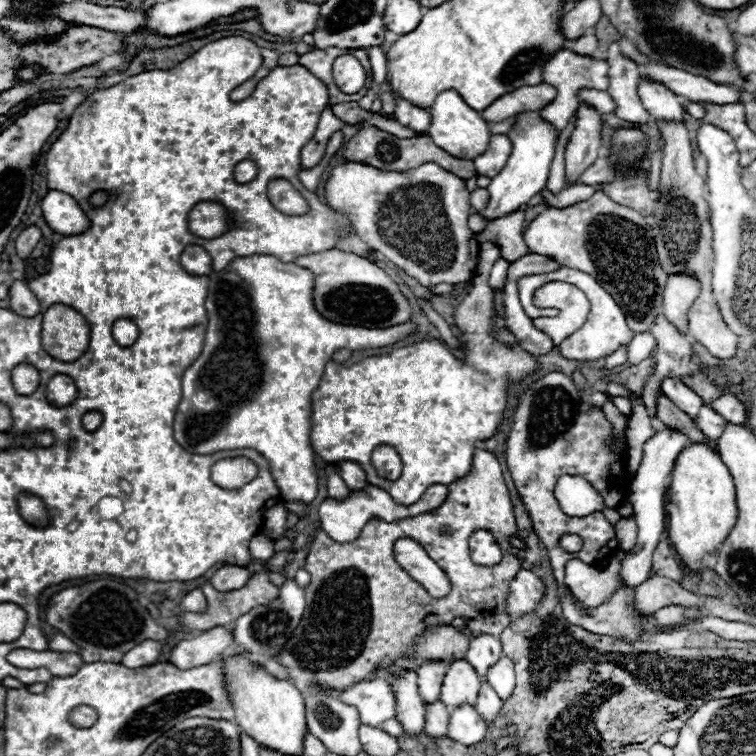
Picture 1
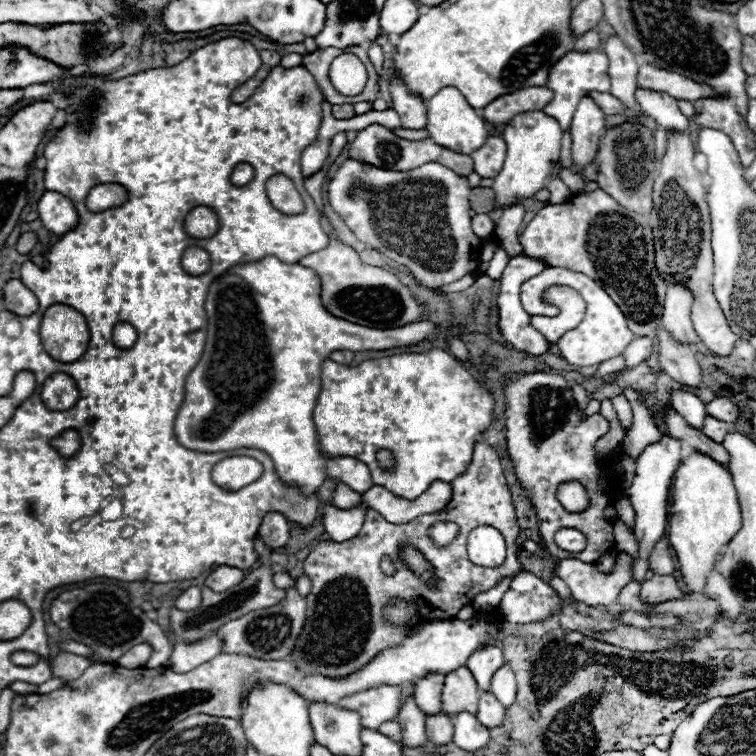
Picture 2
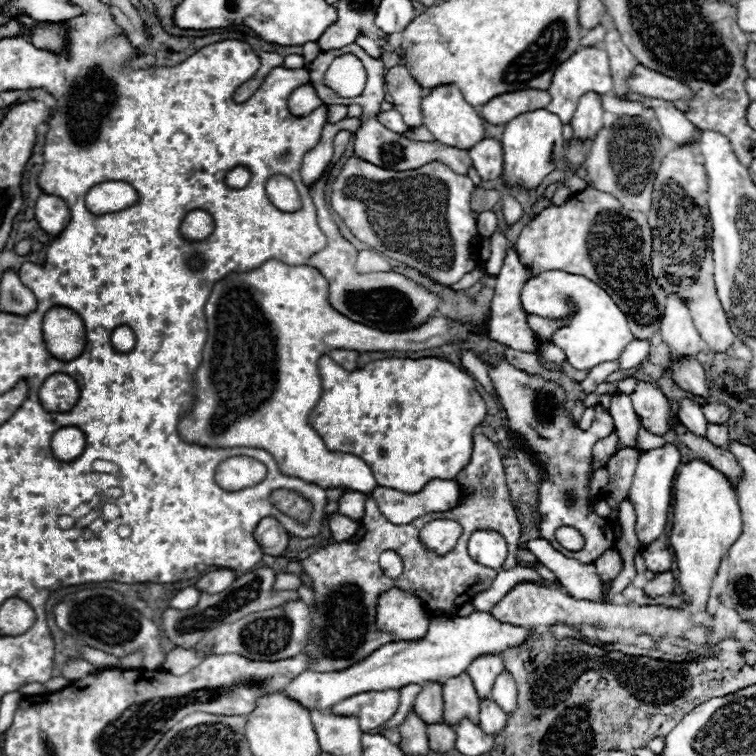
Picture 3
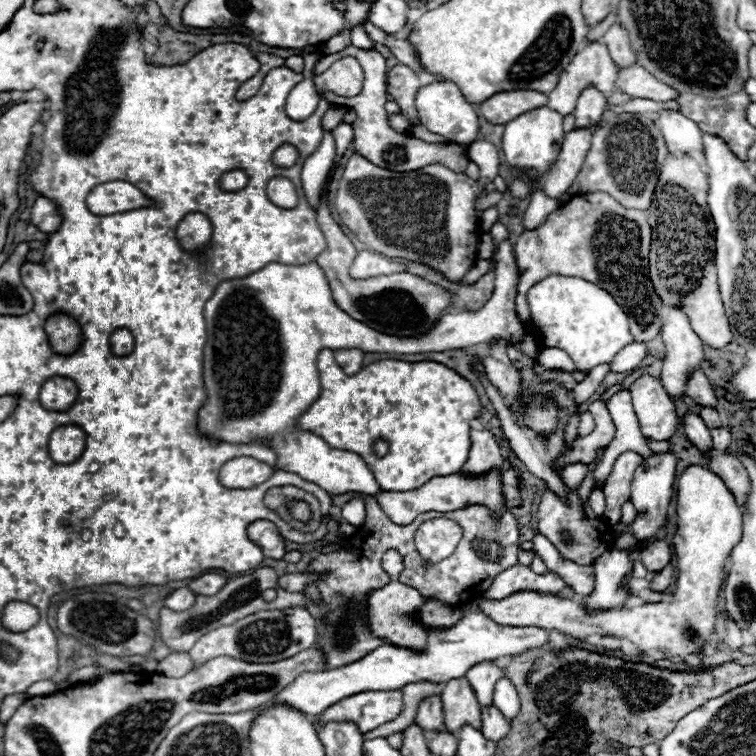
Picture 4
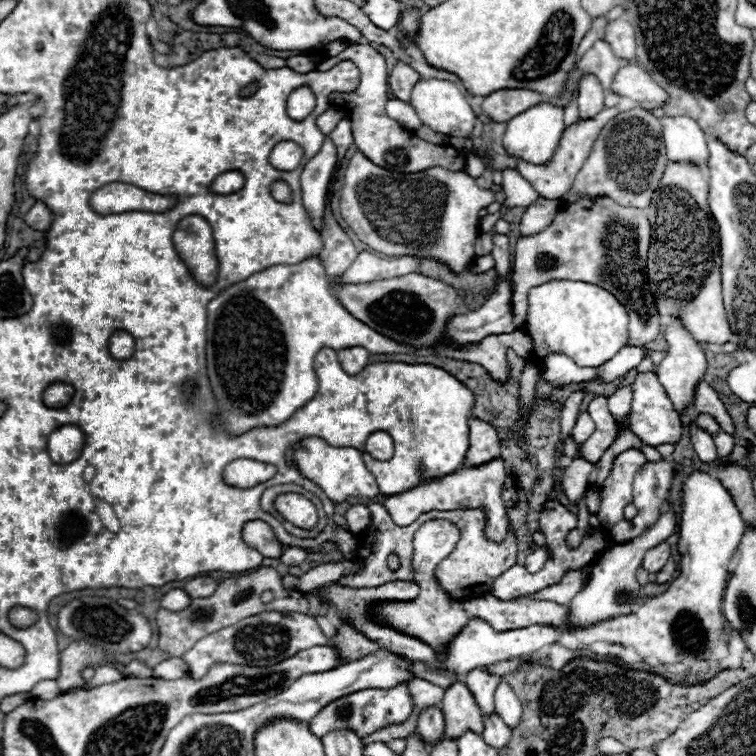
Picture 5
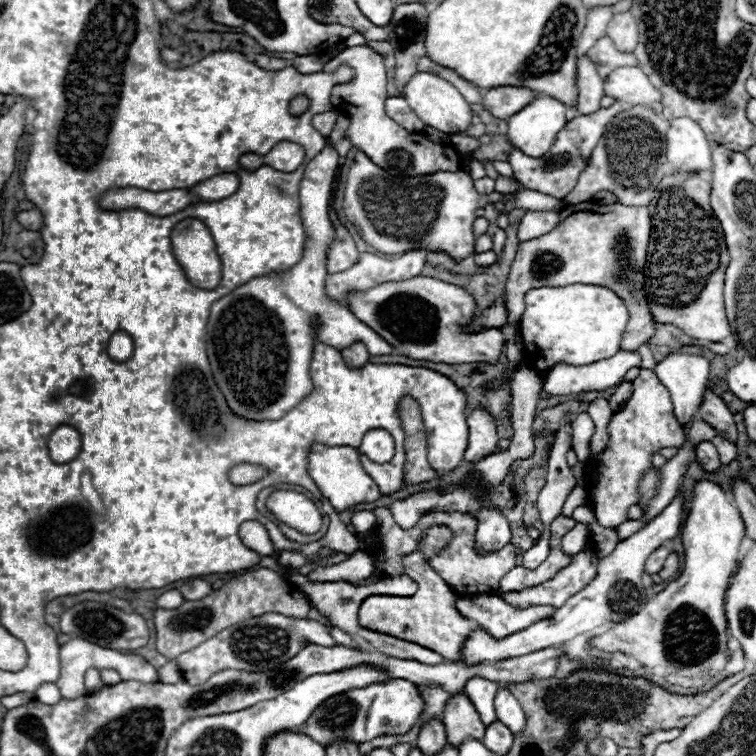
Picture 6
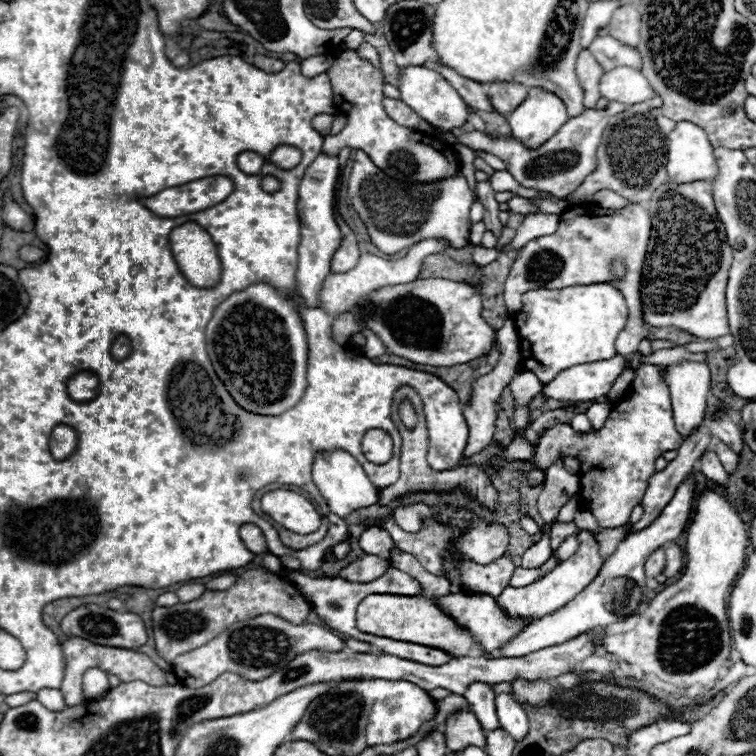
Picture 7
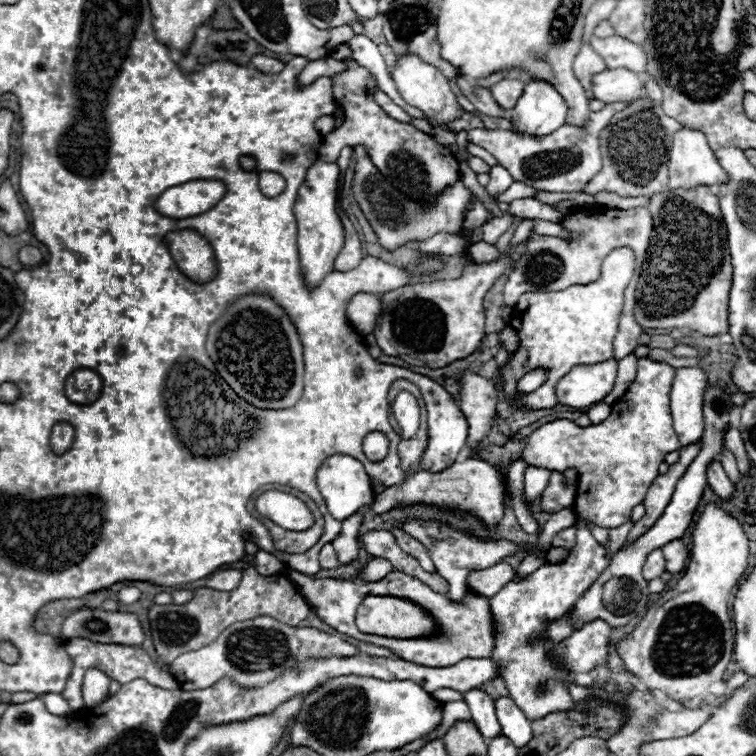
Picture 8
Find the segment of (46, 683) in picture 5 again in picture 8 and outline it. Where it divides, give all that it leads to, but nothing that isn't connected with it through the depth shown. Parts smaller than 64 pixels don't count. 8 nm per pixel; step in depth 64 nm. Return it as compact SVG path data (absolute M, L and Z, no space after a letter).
M48 692L48 694L42 694L40 698L42 698L42 702L46 704L46 708L48 708L52 714L70 714L70 712L72 712L72 708L68 706L68 702L64 700L62 694L52 694L52 692Z

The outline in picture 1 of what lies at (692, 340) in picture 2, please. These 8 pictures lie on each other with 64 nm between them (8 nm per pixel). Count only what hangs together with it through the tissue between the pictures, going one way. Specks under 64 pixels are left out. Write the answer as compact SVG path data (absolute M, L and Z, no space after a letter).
M670 274L664 288L664 314L682 332L686 332L686 314L700 294L700 282L694 274Z

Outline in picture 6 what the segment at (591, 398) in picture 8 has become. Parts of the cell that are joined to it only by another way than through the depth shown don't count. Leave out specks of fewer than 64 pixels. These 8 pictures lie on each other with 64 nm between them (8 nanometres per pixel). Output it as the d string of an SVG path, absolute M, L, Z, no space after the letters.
M620 350L620 354L604 362L588 366L558 363L548 371L543 389L550 394L580 394L588 390L606 390L618 384L630 368L639 367L640 363L638 350Z

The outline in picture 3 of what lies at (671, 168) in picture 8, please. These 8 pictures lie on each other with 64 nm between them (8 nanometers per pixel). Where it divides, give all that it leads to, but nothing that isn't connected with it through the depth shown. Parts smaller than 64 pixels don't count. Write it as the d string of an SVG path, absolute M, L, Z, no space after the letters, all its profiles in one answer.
M630 94L630 100L642 102L652 114L658 118L662 134L672 142L672 144L682 144L682 142L692 142L696 134L696 126L686 118L684 112L674 108L670 100L660 100L660 98L648 98L640 94Z

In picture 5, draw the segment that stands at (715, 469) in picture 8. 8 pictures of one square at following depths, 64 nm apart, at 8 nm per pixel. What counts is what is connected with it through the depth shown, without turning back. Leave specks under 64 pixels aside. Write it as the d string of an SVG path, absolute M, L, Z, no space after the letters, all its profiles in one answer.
M690 426L690 440L692 440L692 446L702 462L714 462L718 458L712 436L708 432L704 432L702 428Z

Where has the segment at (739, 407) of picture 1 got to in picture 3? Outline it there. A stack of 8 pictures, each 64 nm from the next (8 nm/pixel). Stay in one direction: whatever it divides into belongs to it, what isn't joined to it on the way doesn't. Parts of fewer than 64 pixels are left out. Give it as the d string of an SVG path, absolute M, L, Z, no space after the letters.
M710 402L702 410L704 410L704 416L708 422L724 422L726 424L730 418L730 408L720 402Z

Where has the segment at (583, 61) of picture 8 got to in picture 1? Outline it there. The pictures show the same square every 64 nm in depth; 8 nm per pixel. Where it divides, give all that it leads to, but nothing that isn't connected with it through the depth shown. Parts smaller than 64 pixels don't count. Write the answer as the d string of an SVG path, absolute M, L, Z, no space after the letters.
M586 102L578 108L578 124L566 146L566 184L576 184L582 172L592 166L602 146L602 116Z

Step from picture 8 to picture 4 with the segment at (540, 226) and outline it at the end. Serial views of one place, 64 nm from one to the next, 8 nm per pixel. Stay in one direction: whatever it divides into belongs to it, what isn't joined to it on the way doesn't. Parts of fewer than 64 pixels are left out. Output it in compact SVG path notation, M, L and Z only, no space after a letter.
M536 190L524 214L524 228L536 228L558 206L558 200L550 200L542 190Z

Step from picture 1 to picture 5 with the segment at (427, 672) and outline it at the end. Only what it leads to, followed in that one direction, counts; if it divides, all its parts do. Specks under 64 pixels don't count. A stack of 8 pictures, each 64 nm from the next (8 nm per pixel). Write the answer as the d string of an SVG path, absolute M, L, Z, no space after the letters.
M430 706L420 712L416 732L422 736L422 740L428 746L432 746L434 742L438 742L444 736L444 714L442 714L440 706Z

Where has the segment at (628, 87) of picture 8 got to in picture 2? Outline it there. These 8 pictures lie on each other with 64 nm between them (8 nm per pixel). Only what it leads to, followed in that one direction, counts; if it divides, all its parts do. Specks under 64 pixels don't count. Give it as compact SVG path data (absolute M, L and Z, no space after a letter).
M642 64L638 68L638 86L640 88L650 88L658 92L668 92L676 100L698 100L698 98L718 98L712 86L700 84L692 78L686 78L682 74L656 68L650 64Z

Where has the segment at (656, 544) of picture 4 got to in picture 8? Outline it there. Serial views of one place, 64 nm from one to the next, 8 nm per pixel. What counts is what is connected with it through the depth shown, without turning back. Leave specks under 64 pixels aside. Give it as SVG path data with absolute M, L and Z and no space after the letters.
M660 548L654 550L652 554L648 554L648 558L646 558L646 562L644 562L644 570L642 570L644 578L646 578L646 580L658 578L662 572L666 572L664 564L666 564L666 560L664 560L664 554L662 554Z

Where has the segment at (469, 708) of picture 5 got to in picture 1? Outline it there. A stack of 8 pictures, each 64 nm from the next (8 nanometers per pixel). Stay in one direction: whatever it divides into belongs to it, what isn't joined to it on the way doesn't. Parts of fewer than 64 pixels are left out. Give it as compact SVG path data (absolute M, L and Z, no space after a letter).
M456 658L442 680L440 700L450 708L460 704L474 706L478 690L480 690L480 676L476 674L476 670L464 658Z

